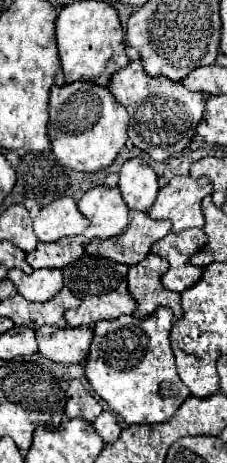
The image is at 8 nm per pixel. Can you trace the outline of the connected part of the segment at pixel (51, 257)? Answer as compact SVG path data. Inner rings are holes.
M84 235L64 237L54 243L38 243L38 247L26 255L26 261L32 269L62 269L82 255L86 243L88 239Z

